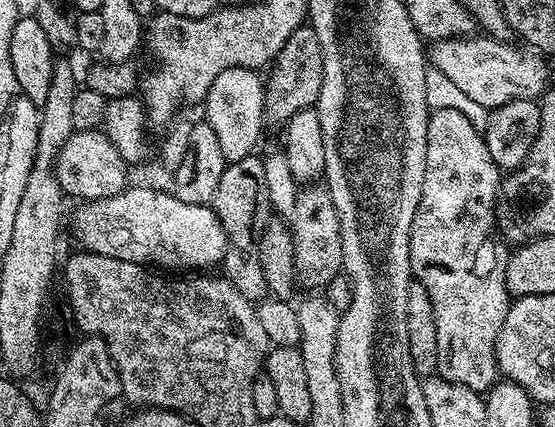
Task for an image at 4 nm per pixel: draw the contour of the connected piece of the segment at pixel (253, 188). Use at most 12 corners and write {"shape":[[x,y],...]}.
{"shape":[[258,154],[228,163],[209,204],[223,223],[222,274],[268,294],[259,232],[272,214]]}

